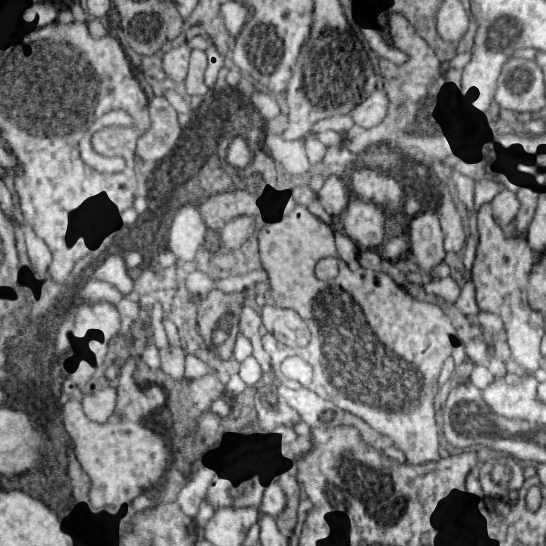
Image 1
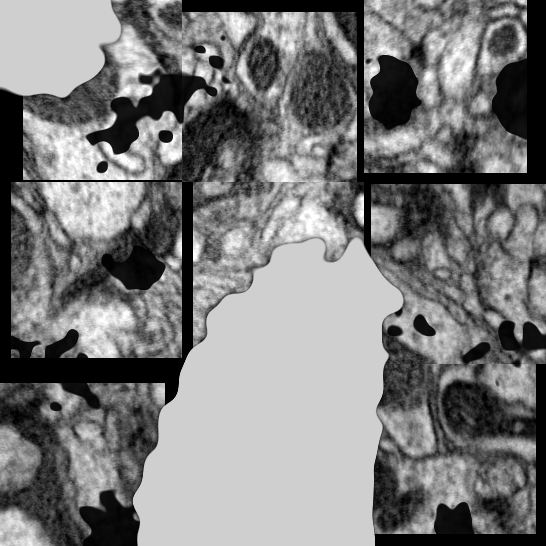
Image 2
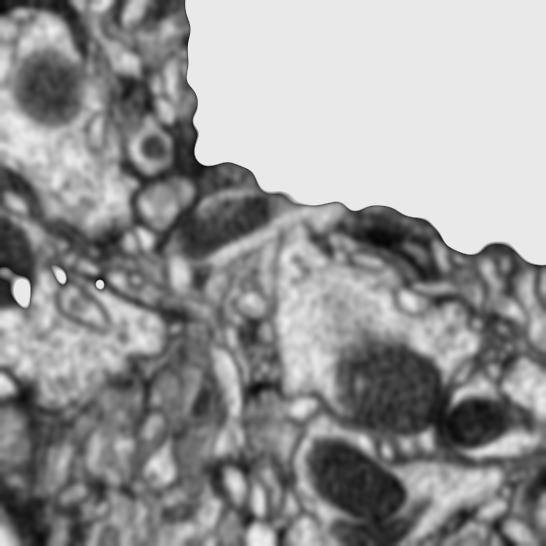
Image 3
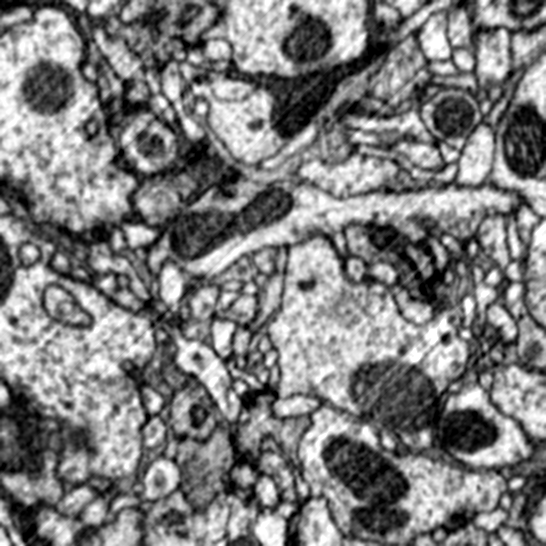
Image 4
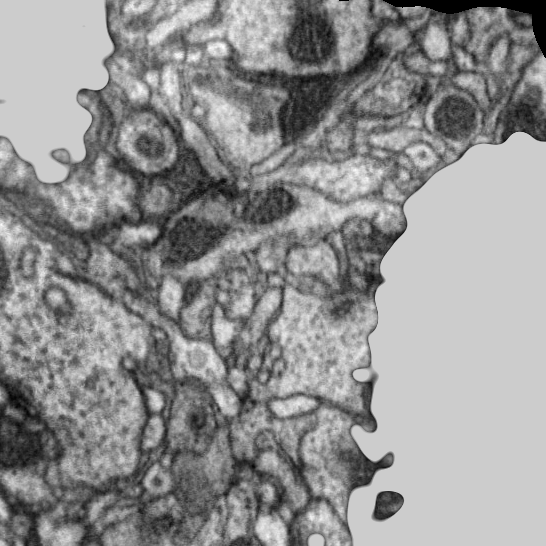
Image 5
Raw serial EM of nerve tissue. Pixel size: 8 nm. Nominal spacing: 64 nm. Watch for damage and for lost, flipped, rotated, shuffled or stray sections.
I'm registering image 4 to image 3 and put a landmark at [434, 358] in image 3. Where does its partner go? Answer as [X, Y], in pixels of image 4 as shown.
[428, 366]

